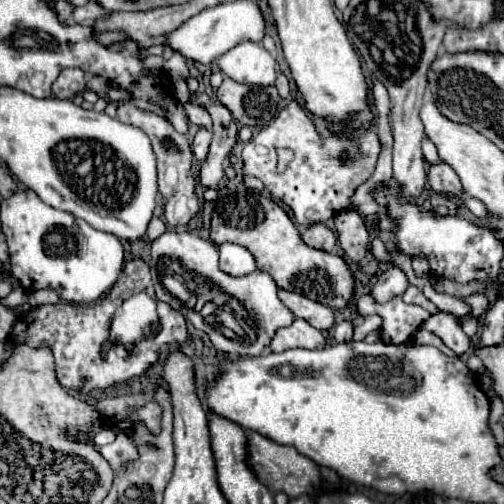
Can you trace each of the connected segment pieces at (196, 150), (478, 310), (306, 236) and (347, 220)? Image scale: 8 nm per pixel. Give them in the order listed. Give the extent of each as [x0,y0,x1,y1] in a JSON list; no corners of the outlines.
[[191,129,211,161],[463,294,491,318],[303,223,337,253],[335,211,369,263]]

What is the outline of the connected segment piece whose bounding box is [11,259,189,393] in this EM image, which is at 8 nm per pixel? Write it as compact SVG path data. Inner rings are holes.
M131 259L125 263L117 283L109 289L109 293L97 299L95 305L85 305L85 303L75 305L75 303L59 301L55 305L35 307L29 313L17 317L11 335L15 335L17 341L25 341L31 347L41 347L41 345L51 347L51 351L55 353L57 379L67 391L87 393L91 389L111 387L115 383L143 375L147 369L151 369L159 361L163 345L183 345L189 337L185 317L175 309L171 309L171 305L157 301L161 331L153 339L145 339L141 341L141 345L133 345L131 351L125 349L123 345L111 345L107 347L107 351L103 351L103 343L109 339L115 307L119 307L125 299L129 299L139 291L145 291L151 297L155 297L149 265L143 259Z

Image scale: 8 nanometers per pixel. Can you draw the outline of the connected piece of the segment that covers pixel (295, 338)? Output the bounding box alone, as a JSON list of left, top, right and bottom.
[269,319,327,351]

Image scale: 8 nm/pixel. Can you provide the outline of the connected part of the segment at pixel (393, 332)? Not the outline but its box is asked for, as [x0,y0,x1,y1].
[355,295,431,345]

